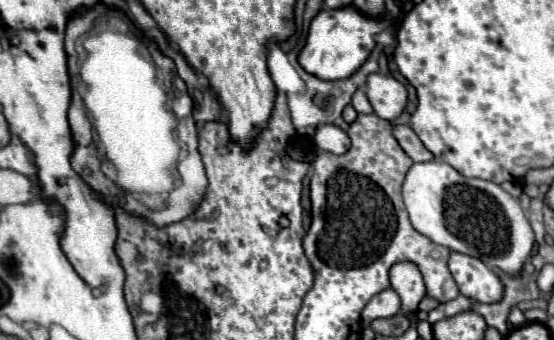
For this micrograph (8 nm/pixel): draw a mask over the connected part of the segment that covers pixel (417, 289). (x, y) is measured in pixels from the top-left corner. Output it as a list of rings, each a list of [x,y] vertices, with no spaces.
[[[396,263],[390,269],[390,287],[402,299],[402,311],[408,317],[414,317],[414,311],[422,297],[426,295],[420,269],[414,263]]]

